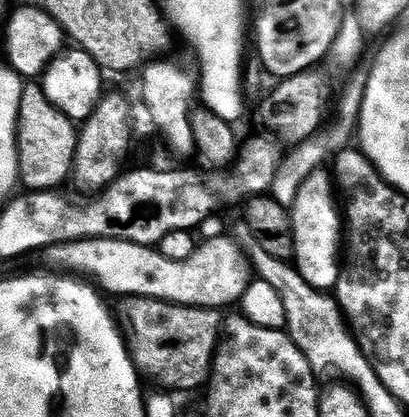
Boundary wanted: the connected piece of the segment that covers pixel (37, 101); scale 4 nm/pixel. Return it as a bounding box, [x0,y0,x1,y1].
[18,84,78,191]

